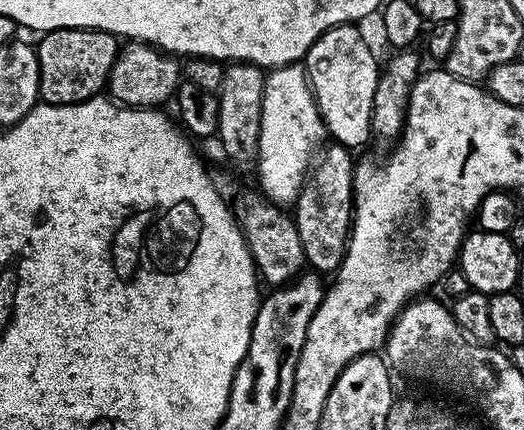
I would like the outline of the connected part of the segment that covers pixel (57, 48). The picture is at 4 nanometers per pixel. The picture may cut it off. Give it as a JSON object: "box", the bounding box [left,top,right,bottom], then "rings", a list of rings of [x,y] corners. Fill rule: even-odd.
{"box":[36,27,120,105],"rings":[[[58,27],[47,31],[36,43],[40,61],[40,89],[38,98],[41,102],[52,105],[82,103],[93,99],[98,91],[110,81],[110,70],[120,50],[119,36],[110,31],[95,31],[93,27]]]}

